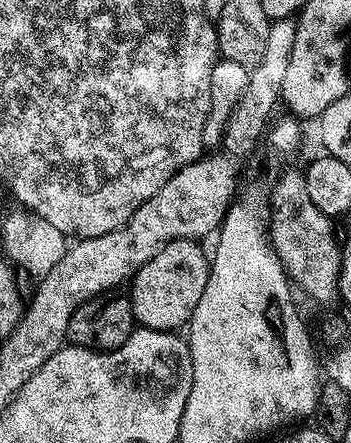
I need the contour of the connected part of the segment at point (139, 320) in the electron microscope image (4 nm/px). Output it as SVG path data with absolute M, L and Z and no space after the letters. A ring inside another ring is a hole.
M174 240L136 270L129 284L136 325L158 332L175 332L182 324L183 327L190 325L193 310L197 310L201 294L205 294L205 282L209 282L211 273L211 261L208 253L203 253L203 246L197 240Z

